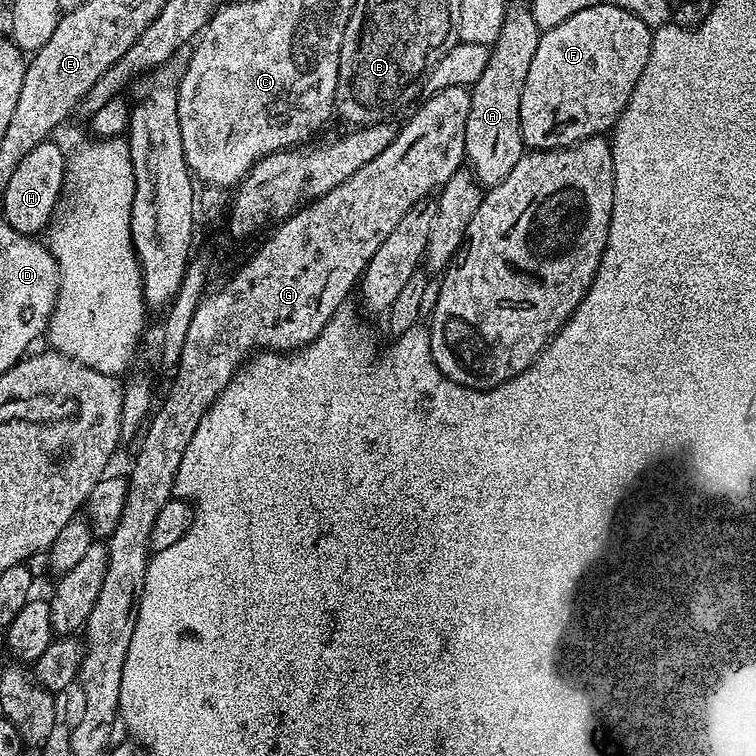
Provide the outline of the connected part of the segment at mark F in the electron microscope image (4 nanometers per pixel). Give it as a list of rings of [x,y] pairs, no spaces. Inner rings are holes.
[[[586,6],[586,10],[578,10],[578,14],[570,14],[566,22],[558,22],[558,26],[541,31],[538,51],[530,62],[530,70],[526,73],[526,86],[522,86],[522,106],[520,107],[520,129],[524,139],[524,147],[528,150],[547,150],[550,148],[569,148],[588,136],[611,133],[616,127],[616,119],[626,110],[626,102],[630,102],[630,94],[634,94],[634,86],[638,86],[638,78],[642,78],[642,70],[646,70],[646,62],[650,58],[653,29],[649,28],[642,18],[630,14],[630,10],[622,10],[622,6]]]

